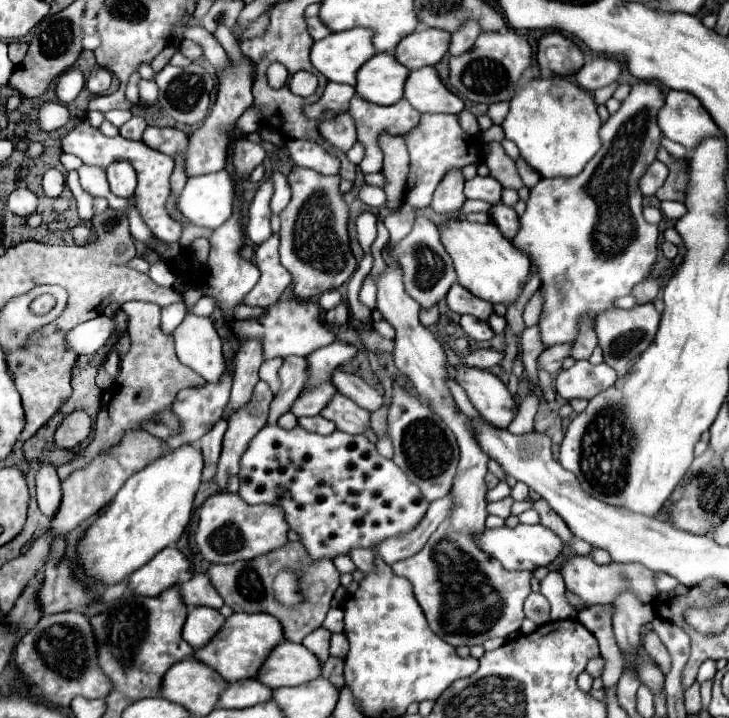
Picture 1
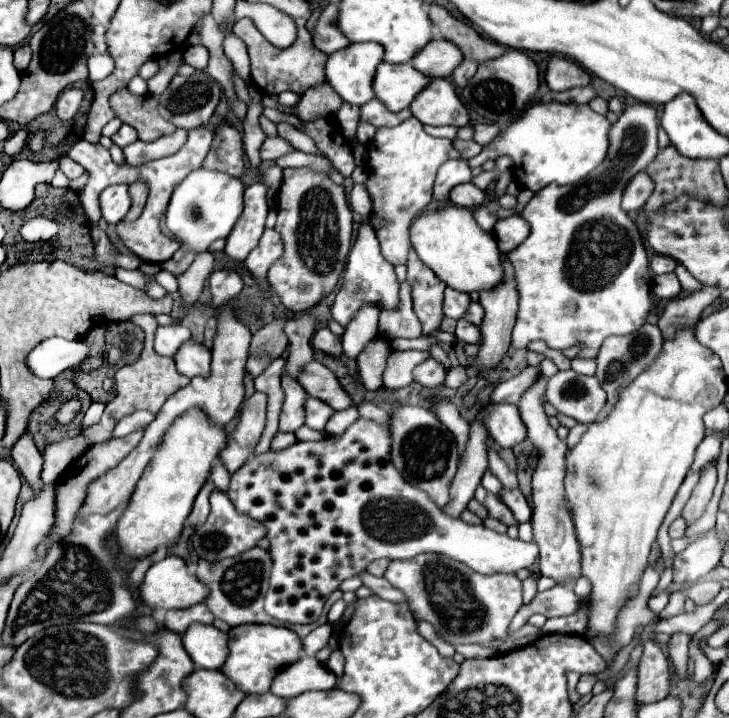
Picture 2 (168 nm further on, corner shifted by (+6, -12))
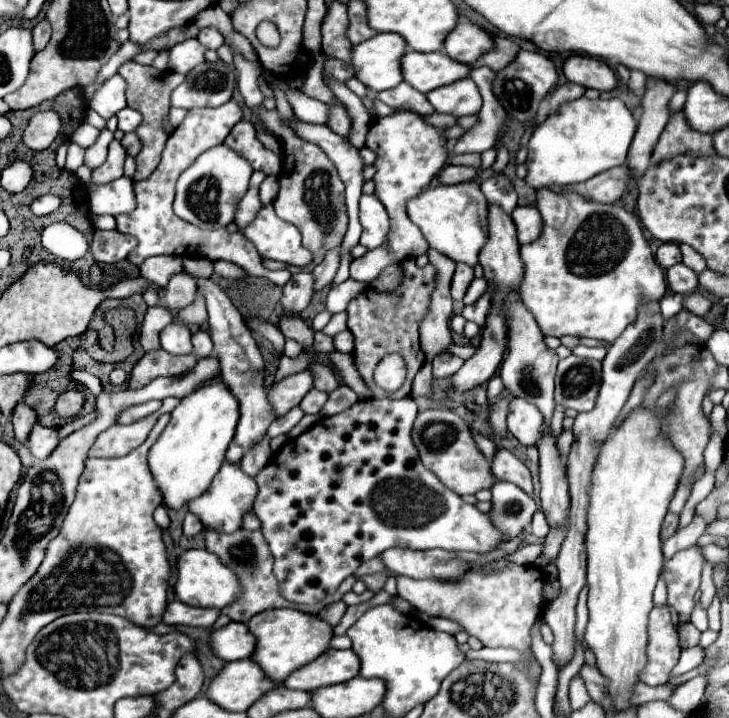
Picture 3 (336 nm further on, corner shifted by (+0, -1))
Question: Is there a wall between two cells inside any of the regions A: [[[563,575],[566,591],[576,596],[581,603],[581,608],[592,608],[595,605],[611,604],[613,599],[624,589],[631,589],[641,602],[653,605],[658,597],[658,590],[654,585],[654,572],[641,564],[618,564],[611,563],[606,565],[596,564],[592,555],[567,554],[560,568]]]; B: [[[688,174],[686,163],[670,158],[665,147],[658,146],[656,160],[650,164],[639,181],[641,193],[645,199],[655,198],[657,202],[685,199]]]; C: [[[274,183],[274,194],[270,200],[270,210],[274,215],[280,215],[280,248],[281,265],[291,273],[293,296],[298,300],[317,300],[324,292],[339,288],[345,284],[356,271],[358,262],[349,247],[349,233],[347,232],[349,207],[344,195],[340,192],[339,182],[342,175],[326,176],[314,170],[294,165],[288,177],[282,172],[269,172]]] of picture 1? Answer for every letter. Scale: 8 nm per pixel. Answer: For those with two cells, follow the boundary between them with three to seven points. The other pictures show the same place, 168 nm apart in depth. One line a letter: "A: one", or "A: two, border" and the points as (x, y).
A: one
B: two, border (656, 159), (659, 159), (666, 165), (668, 175), (652, 195), (653, 197)
C: two, border (288, 177), (287, 180), (291, 193), (290, 199), (280, 214)

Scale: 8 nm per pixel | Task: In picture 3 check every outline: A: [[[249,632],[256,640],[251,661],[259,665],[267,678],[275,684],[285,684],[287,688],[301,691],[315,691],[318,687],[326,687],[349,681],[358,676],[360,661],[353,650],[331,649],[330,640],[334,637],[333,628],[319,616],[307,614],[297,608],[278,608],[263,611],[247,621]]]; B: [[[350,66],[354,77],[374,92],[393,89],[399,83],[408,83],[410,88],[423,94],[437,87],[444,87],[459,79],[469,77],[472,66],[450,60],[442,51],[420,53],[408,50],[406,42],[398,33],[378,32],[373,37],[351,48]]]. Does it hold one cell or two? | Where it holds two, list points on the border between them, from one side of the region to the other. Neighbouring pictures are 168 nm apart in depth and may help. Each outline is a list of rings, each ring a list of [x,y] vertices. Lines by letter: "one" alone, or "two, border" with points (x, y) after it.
A: two, border (329, 648), (326, 648), (301, 667), (296, 668), (283, 683)
B: two, border (407, 49), (399, 60), (403, 81)

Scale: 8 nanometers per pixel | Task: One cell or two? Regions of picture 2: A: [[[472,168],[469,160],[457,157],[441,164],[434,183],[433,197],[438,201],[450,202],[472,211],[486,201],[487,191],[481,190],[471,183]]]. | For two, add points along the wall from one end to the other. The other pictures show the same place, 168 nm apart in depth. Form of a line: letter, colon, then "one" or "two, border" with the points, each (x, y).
A: two, border (470, 181), (457, 184), (448, 193), (447, 201)

